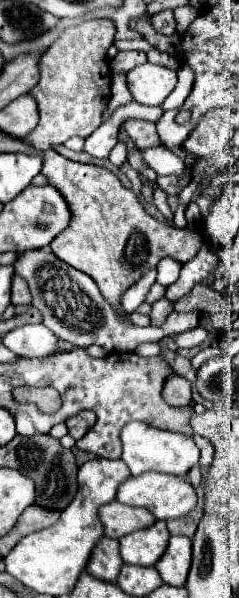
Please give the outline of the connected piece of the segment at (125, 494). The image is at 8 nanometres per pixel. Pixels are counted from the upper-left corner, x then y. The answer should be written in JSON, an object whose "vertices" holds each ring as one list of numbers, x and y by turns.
{"vertices":[[146,472,144,476,130,476,126,482,120,484,116,500,128,506,144,506,148,508,158,520,174,520,184,518,196,508,198,496,192,484,182,476,170,476,170,474,158,474,158,472]]}

